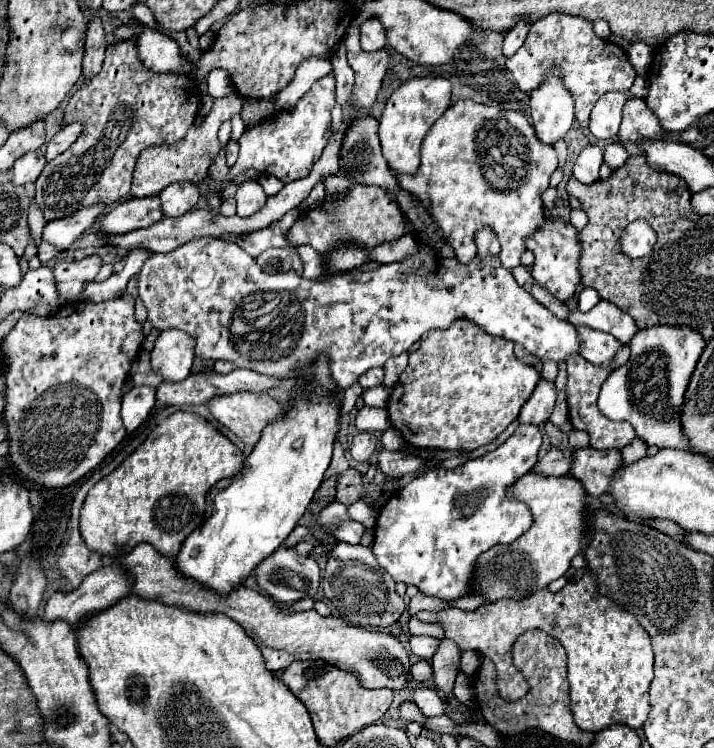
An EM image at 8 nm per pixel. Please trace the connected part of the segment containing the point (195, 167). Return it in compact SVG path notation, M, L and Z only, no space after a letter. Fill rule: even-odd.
M230 94L228 98L218 98L218 100L214 100L214 106L212 106L210 114L204 118L204 122L200 126L194 124L180 142L174 142L170 146L152 146L152 148L144 150L136 164L132 190L130 190L132 196L156 196L166 186L170 186L174 182L184 182L184 180L196 182L196 184L204 182L204 178L208 176L212 158L222 148L222 144L218 142L218 130L220 130L222 122L226 122L234 114L238 114L240 108L242 108L242 98L238 94Z

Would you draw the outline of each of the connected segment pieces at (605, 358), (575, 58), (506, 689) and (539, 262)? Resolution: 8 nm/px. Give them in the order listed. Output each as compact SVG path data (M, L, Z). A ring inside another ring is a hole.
M576 326L576 332L580 334L580 356L584 356L590 364L608 366L614 354L622 348L622 344L610 334L596 332L586 326Z
M548 14L534 22L522 48L506 60L506 68L512 72L522 92L532 92L550 66L564 70L566 88L574 96L575 119L582 128L588 126L590 110L600 96L606 92L628 92L636 78L628 54L622 48L600 40L592 30L592 22L568 14Z
M586 572L578 582L568 582L556 594L548 588L540 588L536 594L530 594L520 602L500 600L484 604L474 612L458 608L418 612L416 618L420 622L440 624L446 638L454 640L464 652L474 650L492 658L496 666L496 688L506 702L520 700L528 692L522 672L518 672L510 660L514 640L526 630L540 628L554 636L566 650L572 714L580 730L600 732L610 724L626 724L638 730L648 718L648 688L654 678L650 638L628 610L622 610L616 602L598 592L594 572Z
M546 210L544 214L544 224L536 234L530 234L526 238L526 248L534 254L534 264L532 264L532 276L534 280L544 286L552 296L558 300L566 300L574 296L578 284L580 284L580 236L578 230L570 224L568 218L560 218Z

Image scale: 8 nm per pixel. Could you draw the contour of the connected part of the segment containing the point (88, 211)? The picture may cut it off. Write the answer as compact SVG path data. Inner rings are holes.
M90 206L74 212L72 216L52 220L44 226L42 238L58 248L68 248L80 234L84 234L104 214L104 210L106 206Z

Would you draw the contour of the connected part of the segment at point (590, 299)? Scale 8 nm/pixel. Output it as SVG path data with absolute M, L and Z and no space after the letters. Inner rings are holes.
M584 288L584 290L580 292L580 296L578 296L578 308L580 308L582 312L592 310L592 306L596 306L598 302L600 302L600 296L596 294L594 288Z

